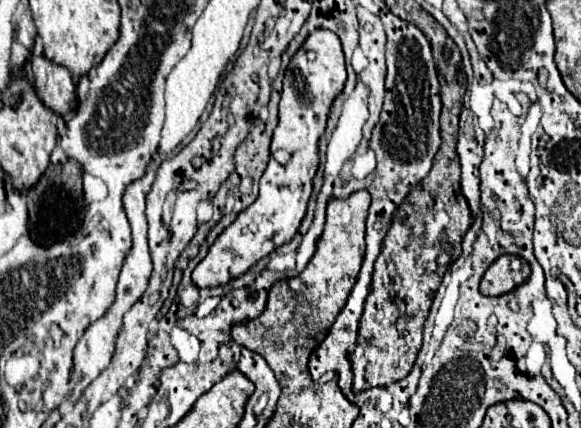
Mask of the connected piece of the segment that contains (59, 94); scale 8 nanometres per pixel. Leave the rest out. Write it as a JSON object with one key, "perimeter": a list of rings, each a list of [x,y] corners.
{"perimeter":[[[41,56],[33,60],[33,74],[39,100],[59,116],[71,112],[71,104],[75,98],[75,84],[69,70]]]}

